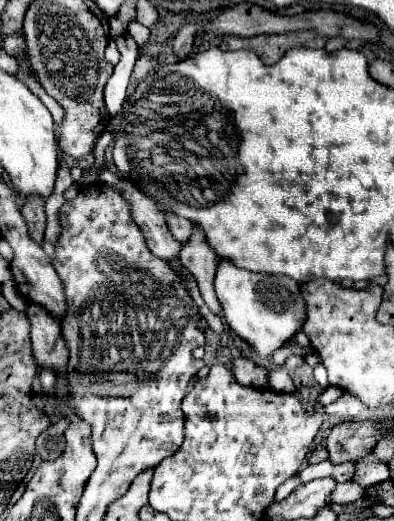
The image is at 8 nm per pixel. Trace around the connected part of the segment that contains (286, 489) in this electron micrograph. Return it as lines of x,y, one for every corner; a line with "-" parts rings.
295,475
295,477
291,477
287,483
283,483
283,485
279,487
279,491
277,491
277,495
275,495
275,501
283,501
283,499
287,499
287,497
295,491
297,485
299,485
299,479
297,479
297,475

